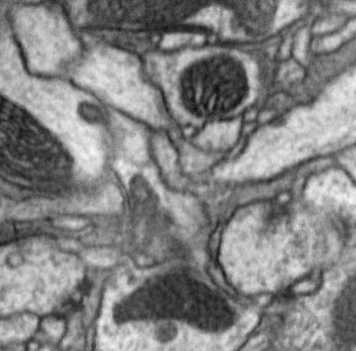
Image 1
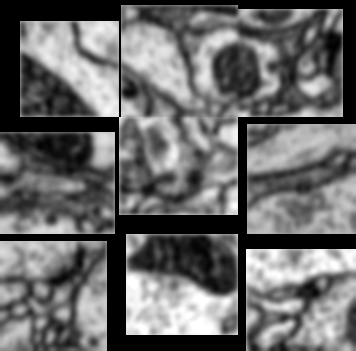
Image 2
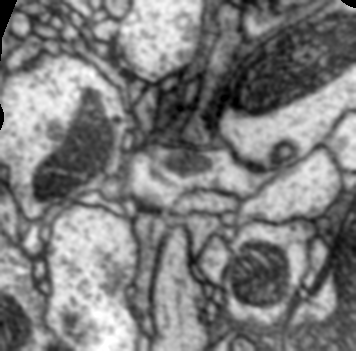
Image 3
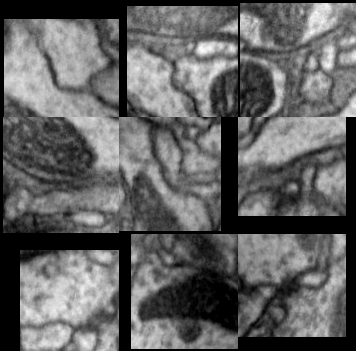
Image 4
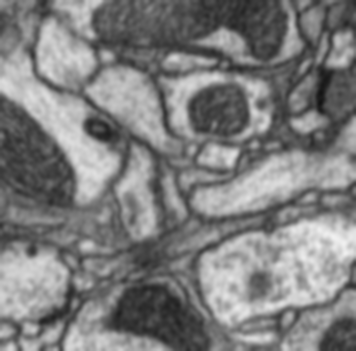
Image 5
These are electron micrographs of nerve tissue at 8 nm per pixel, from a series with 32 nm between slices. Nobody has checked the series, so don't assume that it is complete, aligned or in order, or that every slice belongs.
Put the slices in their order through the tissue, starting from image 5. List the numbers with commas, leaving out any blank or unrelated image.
5, 2, 3, 1, 4

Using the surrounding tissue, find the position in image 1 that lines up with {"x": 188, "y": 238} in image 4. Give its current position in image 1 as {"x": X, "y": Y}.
{"x": 158, "y": 238}

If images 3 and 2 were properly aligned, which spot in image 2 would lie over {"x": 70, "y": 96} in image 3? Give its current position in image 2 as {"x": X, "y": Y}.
{"x": 135, "y": 282}

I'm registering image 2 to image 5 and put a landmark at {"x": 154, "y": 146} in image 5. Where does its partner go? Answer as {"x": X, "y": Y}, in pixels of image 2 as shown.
{"x": 180, "y": 104}

